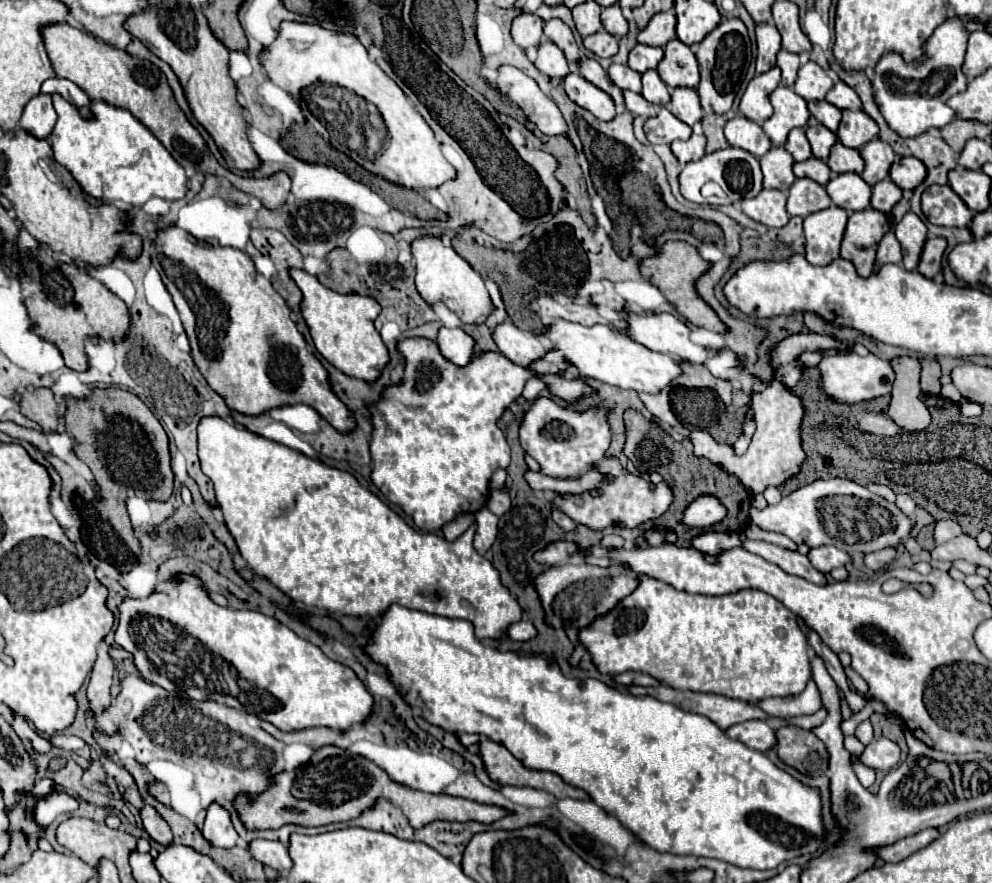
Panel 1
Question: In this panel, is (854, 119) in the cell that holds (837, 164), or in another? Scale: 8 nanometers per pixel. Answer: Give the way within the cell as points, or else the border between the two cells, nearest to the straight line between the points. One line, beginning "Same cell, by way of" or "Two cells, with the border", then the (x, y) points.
Two cells, with the border (838, 141), (841, 144), (848, 146), (849, 148), (854, 148), (859, 151)

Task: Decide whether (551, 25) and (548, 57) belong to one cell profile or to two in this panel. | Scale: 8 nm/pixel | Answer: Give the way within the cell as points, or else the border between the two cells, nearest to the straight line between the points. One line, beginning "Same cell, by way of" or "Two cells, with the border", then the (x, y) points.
Two cells, with the border (542, 37), (555, 42), (563, 50), (572, 71)

